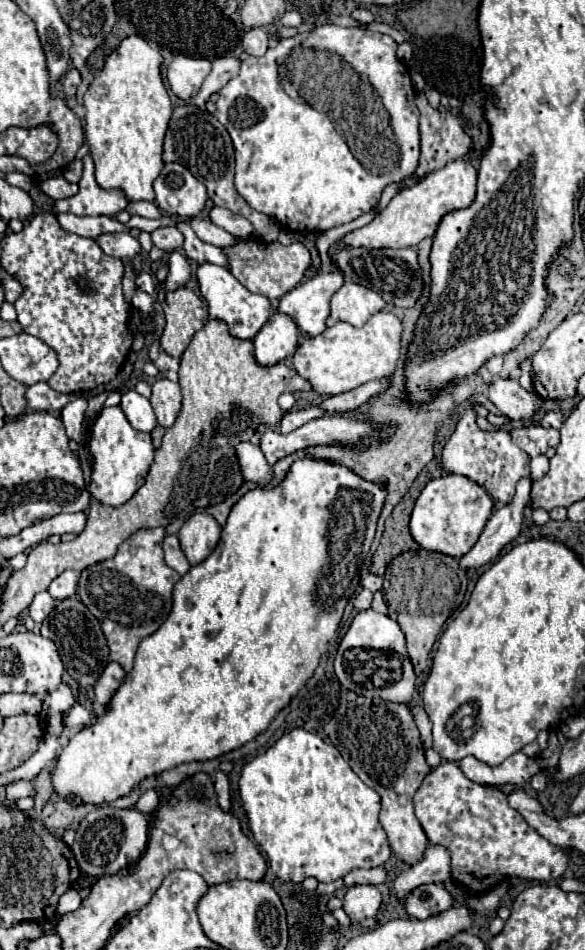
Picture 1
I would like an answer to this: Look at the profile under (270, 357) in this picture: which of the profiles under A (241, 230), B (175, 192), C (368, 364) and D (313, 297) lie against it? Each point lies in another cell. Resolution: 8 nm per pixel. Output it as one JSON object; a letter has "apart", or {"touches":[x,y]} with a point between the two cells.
{"A":"apart","B":"apart","C":{"touches":[296,348]},"D":{"touches":[291,319]}}

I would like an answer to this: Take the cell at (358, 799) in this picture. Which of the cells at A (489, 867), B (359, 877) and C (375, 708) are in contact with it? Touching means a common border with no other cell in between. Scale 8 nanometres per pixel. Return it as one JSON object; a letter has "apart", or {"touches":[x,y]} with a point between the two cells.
{"A":"apart","B":{"touches":[362,868]},"C":{"touches":[366,785]}}

